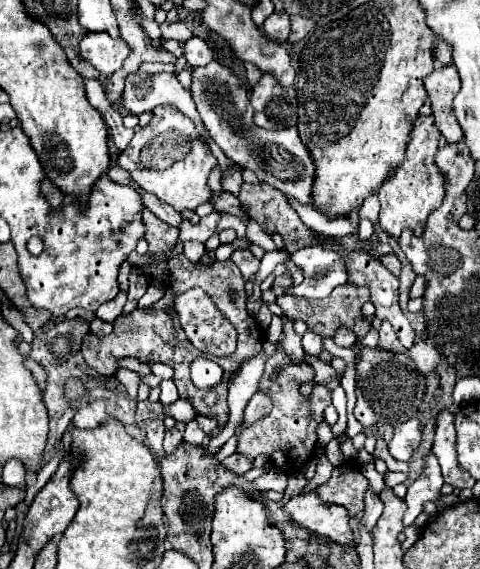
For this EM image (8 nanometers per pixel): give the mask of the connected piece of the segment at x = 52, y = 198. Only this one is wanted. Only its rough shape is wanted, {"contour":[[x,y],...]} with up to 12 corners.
{"contour":[[42,181],[42,195],[52,205],[58,207],[64,195],[48,181]]}

